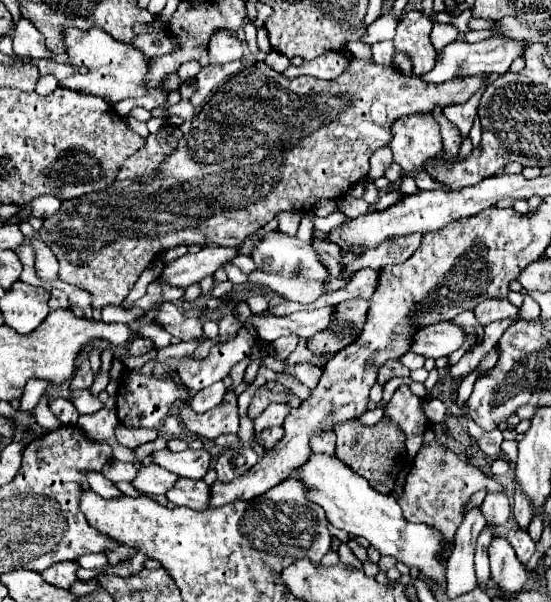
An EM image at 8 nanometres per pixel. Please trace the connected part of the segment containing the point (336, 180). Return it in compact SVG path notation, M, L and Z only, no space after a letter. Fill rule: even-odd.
M354 57L348 63L348 67L344 69L344 73L338 79L332 79L332 81L322 81L322 79L308 77L308 75L286 79L284 75L280 75L272 67L268 67L264 61L260 61L260 63L252 65L252 67L242 69L240 73L236 73L232 79L228 79L224 85L218 87L218 91L202 107L202 111L196 115L196 119L192 119L192 131L178 141L176 151L172 155L168 155L160 163L158 173L154 177L150 177L150 179L146 179L146 181L142 181L138 185L132 185L132 187L124 187L124 189L110 187L104 193L102 191L94 191L94 193L88 193L88 195L82 195L82 197L76 197L76 199L62 201L60 209L44 219L42 229L38 231L38 235L52 249L52 253L56 255L56 259L60 263L58 279L88 291L92 295L92 309L102 309L106 305L120 305L122 299L130 293L130 289L138 281L140 273L152 263L152 259L160 251L172 249L172 247L178 247L178 245L186 245L186 247L188 245L200 245L200 247L204 247L206 243L216 243L220 247L238 247L246 239L248 233L254 233L260 227L264 227L280 211L288 211L288 209L310 211L320 199L338 199L338 197L346 195L346 191L354 183L358 183L358 179L368 175L368 159L370 159L370 155L376 149L388 145L388 141L392 139L390 127L392 127L392 121L396 121L396 117L404 117L404 115L412 115L412 113L430 113L430 109L434 109L436 105L446 107L446 105L452 105L452 103L464 103L464 101L468 101L472 97L474 91L480 89L480 85L484 81L486 81L486 77L458 77L458 79L446 81L444 85L432 85L432 83L420 81L414 75L410 75L410 77L402 75L394 67L376 65L376 63L368 61L368 59L358 59L358 57Z

